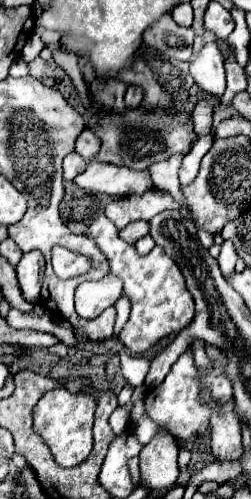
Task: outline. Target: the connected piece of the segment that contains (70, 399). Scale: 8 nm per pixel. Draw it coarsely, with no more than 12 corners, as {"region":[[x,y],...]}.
{"region":[[66,389],[34,407],[58,465],[90,455],[96,399]]}

